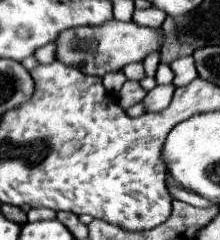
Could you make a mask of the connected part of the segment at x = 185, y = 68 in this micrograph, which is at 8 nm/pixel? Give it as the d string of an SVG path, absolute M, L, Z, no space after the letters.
M178 58L170 64L170 68L174 70L176 78L174 78L174 86L186 86L190 84L198 74L196 74L196 66L194 66L194 58Z

